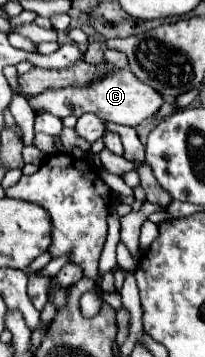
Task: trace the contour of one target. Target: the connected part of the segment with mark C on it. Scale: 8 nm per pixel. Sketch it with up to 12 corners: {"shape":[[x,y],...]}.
{"shape":[[130,70],[28,98],[34,110],[66,118],[86,112],[138,126],[162,96]]}

